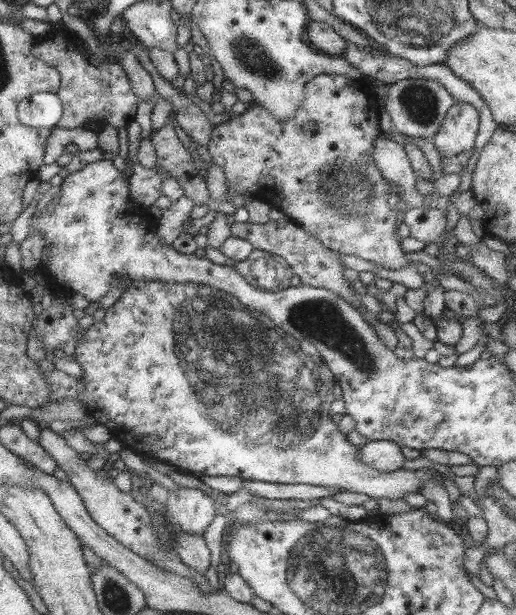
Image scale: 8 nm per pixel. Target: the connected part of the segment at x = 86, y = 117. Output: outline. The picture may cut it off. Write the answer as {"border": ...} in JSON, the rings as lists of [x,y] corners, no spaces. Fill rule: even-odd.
{"border":[[[55,24],[44,36],[37,37],[34,54],[47,64],[55,67],[62,75],[58,95],[64,104],[64,115],[58,126],[61,128],[86,128],[91,121],[97,122],[99,128],[111,124],[116,130],[127,127],[135,116],[138,100],[131,91],[131,85],[121,66],[115,64],[112,58],[105,58],[101,66],[91,64],[86,47],[79,36],[71,32],[63,24]]]}

